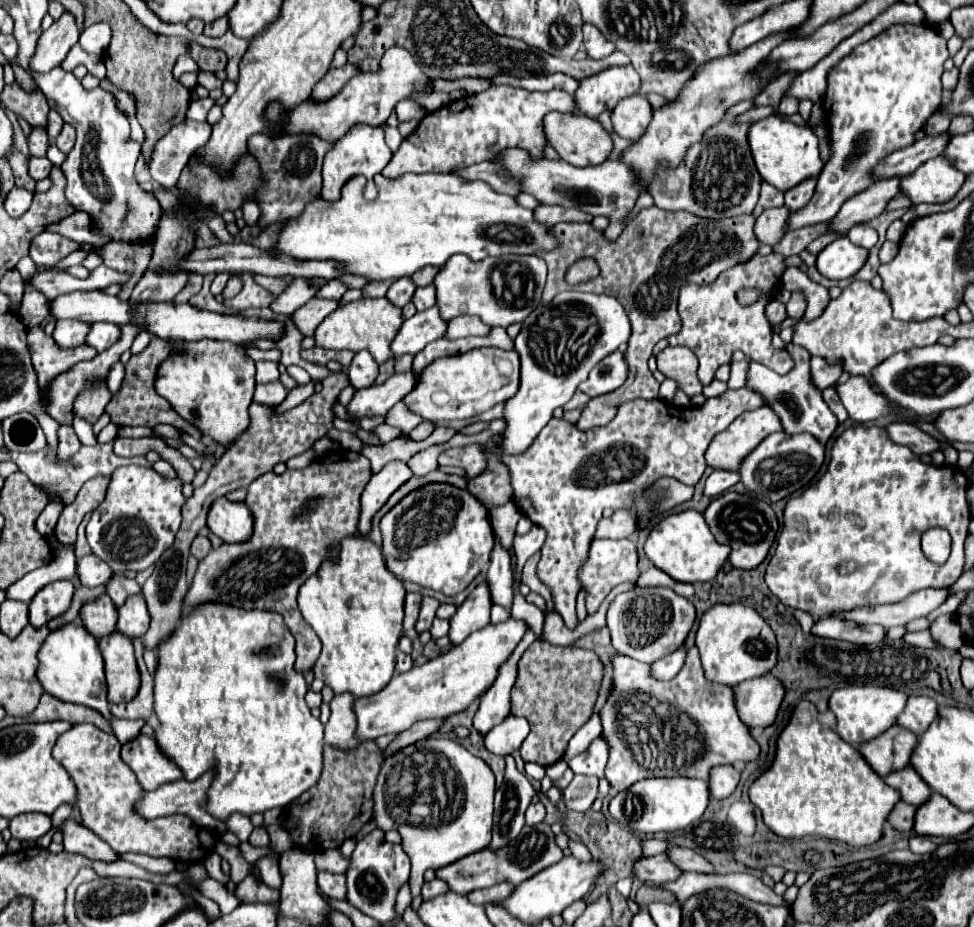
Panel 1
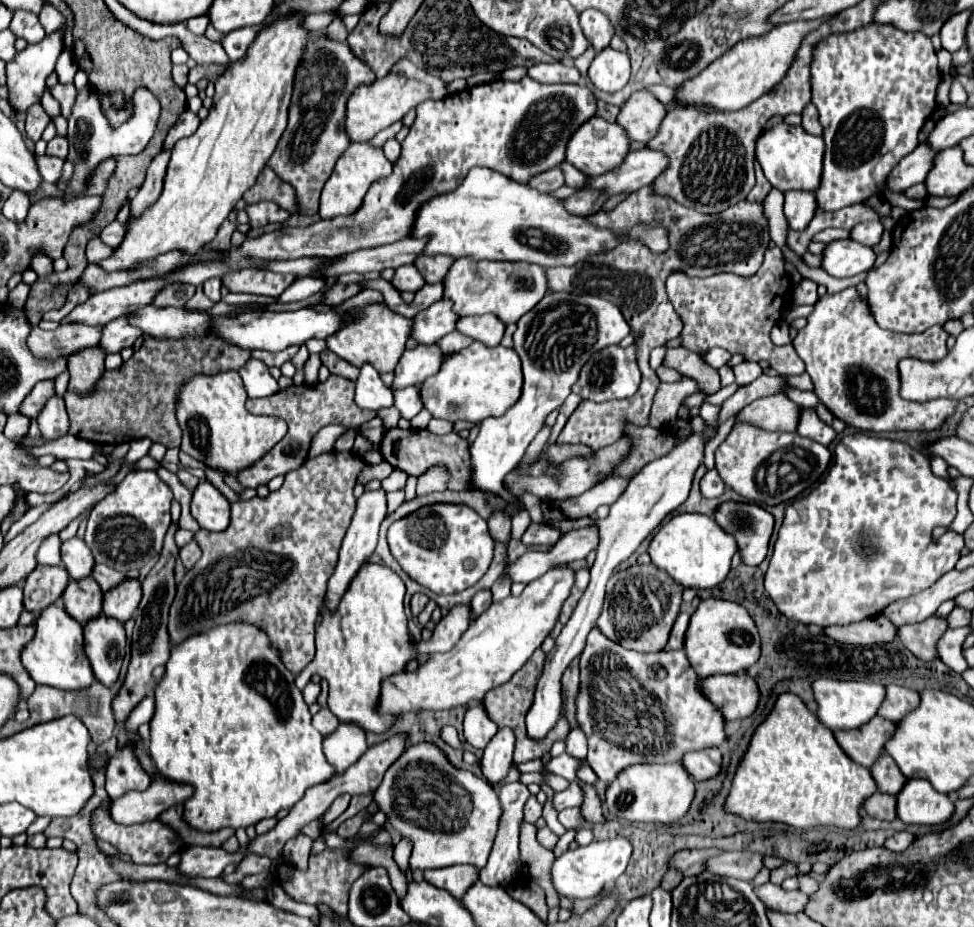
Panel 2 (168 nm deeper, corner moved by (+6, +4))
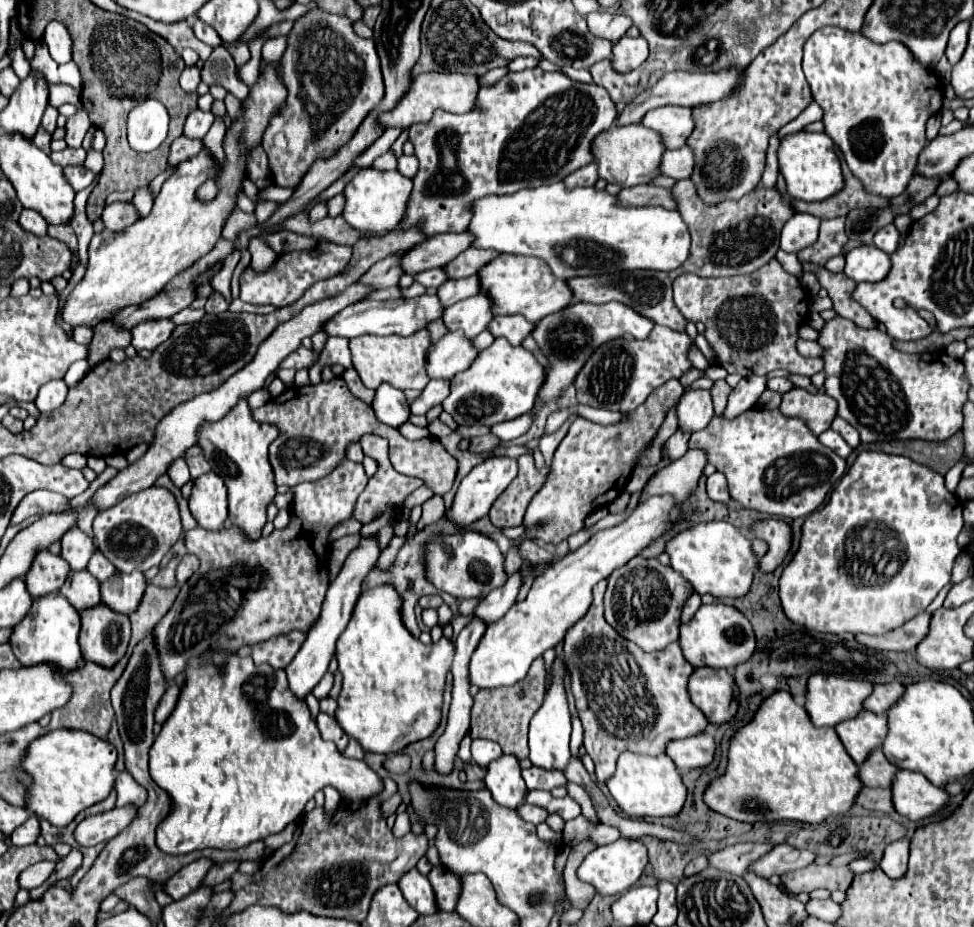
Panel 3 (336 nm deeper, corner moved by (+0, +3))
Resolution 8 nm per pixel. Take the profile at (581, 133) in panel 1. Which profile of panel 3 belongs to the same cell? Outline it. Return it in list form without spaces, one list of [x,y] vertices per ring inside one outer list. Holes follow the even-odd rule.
[[[613,125],[607,131],[601,131],[601,135],[597,135],[591,143],[591,155],[599,167],[599,177],[607,183],[615,183],[621,187],[643,185],[649,183],[655,175],[659,175],[657,167],[661,153],[661,137],[643,125]]]

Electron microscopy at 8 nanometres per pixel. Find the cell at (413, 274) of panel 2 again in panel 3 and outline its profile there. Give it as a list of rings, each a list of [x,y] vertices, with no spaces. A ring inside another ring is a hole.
[[[431,269],[431,271],[421,271],[421,275],[415,275],[415,281],[421,283],[423,287],[439,287],[441,283],[447,281],[447,275],[441,269]]]

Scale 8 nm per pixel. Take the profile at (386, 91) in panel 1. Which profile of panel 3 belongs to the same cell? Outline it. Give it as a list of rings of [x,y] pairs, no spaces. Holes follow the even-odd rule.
[[[429,71],[429,73],[421,73],[413,79],[409,91],[399,99],[399,103],[385,113],[379,113],[377,123],[381,125],[381,129],[389,129],[389,127],[411,127],[415,123],[423,123],[429,121],[435,109],[443,109],[449,113],[465,113],[473,109],[475,97],[477,97],[477,77],[473,75],[457,75],[457,73],[437,73],[437,71]]]

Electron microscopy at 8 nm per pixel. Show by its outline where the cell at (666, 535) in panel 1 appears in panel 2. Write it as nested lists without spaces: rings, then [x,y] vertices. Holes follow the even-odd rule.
[[[675,514],[649,544],[651,562],[665,570],[675,582],[685,588],[709,590],[719,586],[731,570],[731,558],[737,552],[737,542],[719,524],[705,514]]]

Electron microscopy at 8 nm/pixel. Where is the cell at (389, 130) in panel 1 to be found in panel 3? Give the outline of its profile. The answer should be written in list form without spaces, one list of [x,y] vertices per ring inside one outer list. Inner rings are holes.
[[[401,155],[401,157],[397,159],[397,169],[399,169],[403,175],[407,175],[409,179],[417,173],[417,167],[419,167],[419,163],[417,163],[415,155]]]

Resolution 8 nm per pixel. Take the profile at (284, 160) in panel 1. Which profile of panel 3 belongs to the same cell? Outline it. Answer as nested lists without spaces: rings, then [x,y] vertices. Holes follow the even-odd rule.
[[[313,7],[289,33],[281,79],[289,97],[285,109],[271,119],[261,145],[269,157],[273,183],[297,187],[315,159],[333,157],[355,135],[369,111],[381,103],[383,77],[375,41],[355,35],[347,17]]]

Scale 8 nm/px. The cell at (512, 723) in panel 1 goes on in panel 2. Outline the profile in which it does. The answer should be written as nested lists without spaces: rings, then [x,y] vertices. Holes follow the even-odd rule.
[[[501,728],[487,744],[481,758],[481,770],[489,784],[499,784],[507,778],[513,766],[513,746],[515,734],[509,728]]]

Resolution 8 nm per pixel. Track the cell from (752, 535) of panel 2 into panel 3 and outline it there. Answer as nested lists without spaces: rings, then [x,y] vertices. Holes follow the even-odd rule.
[[[771,517],[753,521],[749,529],[757,539],[763,539],[769,545],[767,553],[759,561],[759,571],[775,571],[789,551],[791,527],[783,519]]]

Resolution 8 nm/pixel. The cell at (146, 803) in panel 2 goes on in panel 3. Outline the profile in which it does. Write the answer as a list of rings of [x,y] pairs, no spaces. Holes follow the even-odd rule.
[[[127,805],[127,807],[115,807],[101,815],[85,817],[75,829],[75,839],[81,847],[91,847],[101,841],[109,841],[133,823],[137,811],[139,811],[137,807]]]

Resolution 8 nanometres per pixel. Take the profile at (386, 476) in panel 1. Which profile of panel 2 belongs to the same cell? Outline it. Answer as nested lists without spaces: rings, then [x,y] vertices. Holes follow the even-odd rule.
[[[385,490],[379,492],[365,492],[359,500],[357,500],[357,510],[353,516],[353,522],[343,538],[343,546],[339,550],[339,560],[335,566],[335,572],[331,574],[329,582],[327,582],[327,594],[325,594],[325,608],[329,612],[335,612],[343,594],[347,592],[347,586],[351,584],[353,576],[359,572],[359,568],[363,564],[369,562],[369,556],[373,554],[375,546],[377,546],[377,538],[379,538],[379,526],[383,522],[387,514],[387,498],[385,498]]]

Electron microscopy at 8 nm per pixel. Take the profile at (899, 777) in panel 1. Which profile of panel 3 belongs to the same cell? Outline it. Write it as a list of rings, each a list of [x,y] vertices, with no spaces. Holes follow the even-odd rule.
[[[875,749],[869,755],[869,759],[863,765],[859,765],[859,777],[861,777],[865,787],[891,789],[891,783],[893,783],[897,771],[899,769],[885,759],[881,749]]]

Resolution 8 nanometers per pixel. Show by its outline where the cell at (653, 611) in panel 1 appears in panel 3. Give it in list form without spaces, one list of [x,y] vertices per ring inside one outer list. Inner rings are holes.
[[[633,557],[627,565],[609,575],[605,591],[605,621],[625,639],[639,645],[643,651],[665,649],[679,639],[679,615],[693,593],[693,587],[671,567],[663,567],[657,559]]]

